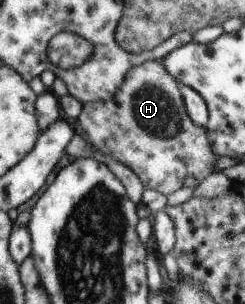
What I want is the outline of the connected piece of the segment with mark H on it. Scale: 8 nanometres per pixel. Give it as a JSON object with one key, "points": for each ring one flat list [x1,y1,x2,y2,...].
{"points":[[161,61,144,62,136,66,128,78,120,84,120,90,112,100,88,102,83,104,83,109,77,118,77,129,92,144,94,150,112,156,126,168,130,168,142,181,145,189,157,190,170,196,184,186,188,176,194,176,201,183,209,174,216,171,217,157,212,152,208,142,205,127,199,127,188,116,184,99,182,98,179,82,162,66]]}

